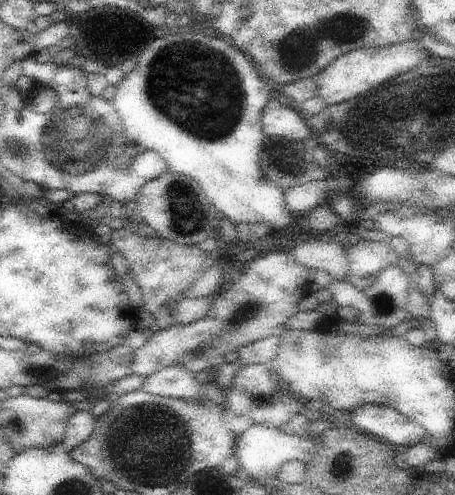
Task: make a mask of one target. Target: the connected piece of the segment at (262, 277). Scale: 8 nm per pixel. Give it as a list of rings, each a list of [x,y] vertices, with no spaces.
[[[290,247],[254,258],[244,276],[240,276],[228,292],[218,292],[213,298],[212,308],[202,320],[187,325],[173,323],[170,328],[162,330],[154,328],[149,334],[149,341],[135,351],[131,372],[147,379],[172,365],[184,367],[194,374],[214,371],[237,355],[241,348],[283,328],[299,310],[300,303],[310,290],[309,268],[292,256]]]

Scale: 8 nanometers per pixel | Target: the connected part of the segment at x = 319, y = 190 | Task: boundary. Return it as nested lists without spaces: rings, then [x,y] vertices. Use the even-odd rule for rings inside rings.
[[[316,179],[287,188],[283,193],[290,210],[301,214],[306,210],[313,211],[324,200],[327,191],[325,180]]]

